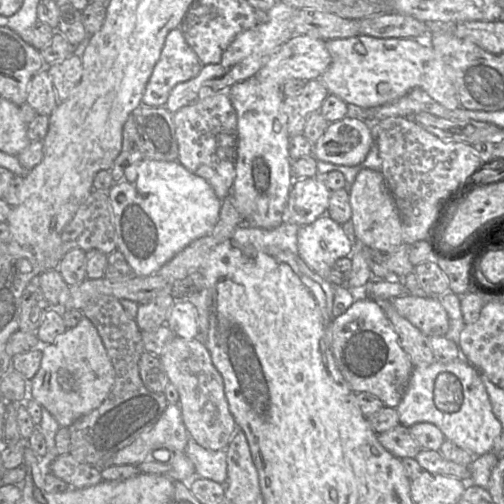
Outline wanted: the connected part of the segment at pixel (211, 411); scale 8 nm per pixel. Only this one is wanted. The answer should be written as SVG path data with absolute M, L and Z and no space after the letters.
M174 337L158 357L170 383L178 391L178 405L189 437L205 449L226 450L238 428L225 396L223 378L213 365L210 352L203 340Z

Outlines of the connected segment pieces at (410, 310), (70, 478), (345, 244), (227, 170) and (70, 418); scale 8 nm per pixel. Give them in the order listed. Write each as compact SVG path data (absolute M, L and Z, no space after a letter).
M405 295L392 301L397 312L427 337L443 337L449 330L449 317L439 297Z
M69 453L58 455L52 462L50 472L72 488L86 488L103 481L101 470L78 462Z
M327 214L297 232L298 253L305 264L327 279L335 262L353 253L353 243L342 225Z
M226 91L199 99L173 113L178 142L178 162L204 178L220 200L231 197L236 176L237 113Z
M85 316L82 317L80 322L75 327L67 328L63 334L57 336L56 339L52 343L46 344L46 345L41 345L41 349L42 349L42 358L41 358L40 367L39 367L37 373L34 375L34 377L30 380L31 398L34 399L36 402L38 402L42 407L46 408L61 427L68 428L79 418L90 413L94 409L98 408L102 404L102 402L106 399L106 397L110 393L110 391L113 387L113 384L114 384L115 371L114 371L113 365L111 363L111 360L107 354L105 346L102 342L102 339L101 339L96 327Z

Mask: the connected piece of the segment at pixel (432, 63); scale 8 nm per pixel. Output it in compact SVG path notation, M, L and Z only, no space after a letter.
M358 35L326 40L326 47L331 64L319 79L329 94L339 97L353 110L373 110L393 103L414 88L421 88L448 110L460 107L456 90L446 73L446 65L431 46L423 46L415 39Z

